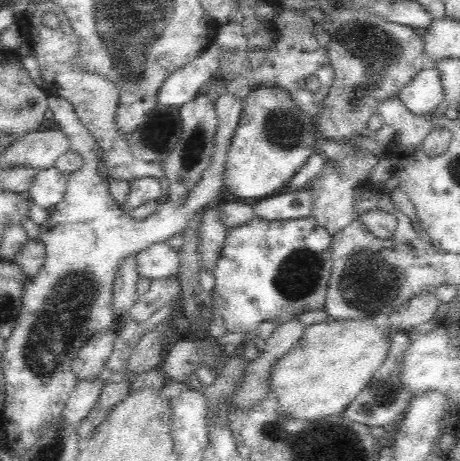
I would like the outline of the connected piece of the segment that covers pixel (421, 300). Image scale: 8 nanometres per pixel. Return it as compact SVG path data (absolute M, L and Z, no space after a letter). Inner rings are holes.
M424 292L401 304L396 311L389 314L389 326L392 330L410 330L426 321L432 321L440 301L435 293Z

